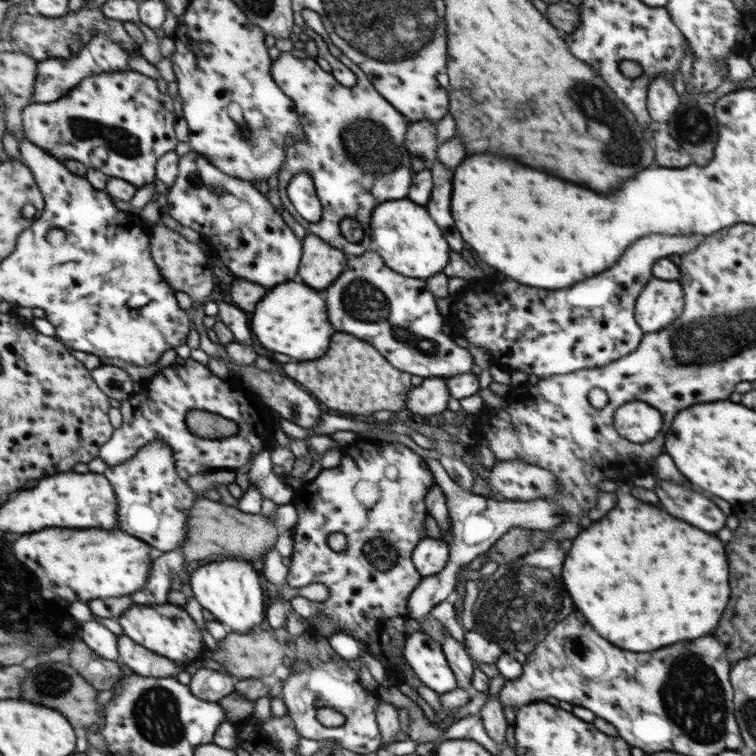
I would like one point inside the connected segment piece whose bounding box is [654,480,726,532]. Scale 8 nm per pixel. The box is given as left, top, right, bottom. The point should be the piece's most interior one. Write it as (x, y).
(692, 507)

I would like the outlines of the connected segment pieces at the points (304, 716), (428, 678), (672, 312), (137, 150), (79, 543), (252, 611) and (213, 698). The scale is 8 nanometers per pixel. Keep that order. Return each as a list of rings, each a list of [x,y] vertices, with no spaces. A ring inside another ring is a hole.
[[[318,658],[310,660],[310,666],[296,664],[290,674],[283,681],[281,699],[287,708],[287,714],[292,716],[293,724],[300,737],[308,740],[323,741],[334,740],[352,752],[360,755],[370,754],[380,749],[382,745],[381,732],[376,723],[374,709],[380,703],[375,692],[362,687],[358,679],[357,668],[350,668],[347,662],[320,662]],[[320,708],[332,708],[346,716],[342,727],[324,727],[316,717]]]
[[[422,631],[407,634],[403,655],[422,684],[439,695],[457,687],[454,671],[448,666],[443,648],[432,636]]]
[[[652,277],[636,299],[636,322],[644,333],[658,332],[682,314],[684,301],[684,290],[678,280]]]
[[[132,70],[102,72],[90,76],[55,102],[26,105],[19,119],[23,123],[26,138],[37,147],[46,149],[58,160],[77,160],[88,168],[98,169],[109,177],[126,180],[137,188],[154,182],[158,158],[166,152],[174,151],[179,142],[174,133],[179,116],[174,111],[171,96],[160,92],[155,79]]]
[[[46,528],[30,536],[20,536],[14,544],[14,552],[16,558],[34,572],[44,588],[70,602],[80,600],[87,603],[96,598],[129,596],[146,586],[152,568],[150,554],[154,552],[150,550],[153,548],[148,543],[144,544],[141,538],[138,540],[130,534],[120,528]]]
[[[231,558],[213,561],[194,568],[189,578],[189,586],[194,598],[202,608],[210,611],[216,621],[224,624],[229,632],[248,633],[265,627],[264,592],[260,586],[260,573],[250,561]]]
[[[202,666],[192,674],[188,686],[194,696],[208,702],[217,702],[234,691],[237,681],[222,670],[208,670]]]

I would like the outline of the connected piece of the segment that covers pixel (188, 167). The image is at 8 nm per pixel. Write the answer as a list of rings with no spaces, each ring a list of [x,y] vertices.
[[[196,151],[179,157],[178,176],[174,184],[168,187],[168,210],[170,216],[184,226],[204,234],[210,244],[216,248],[222,264],[232,270],[236,277],[246,276],[246,280],[266,288],[288,282],[298,274],[303,244],[298,240],[292,228],[284,221],[281,213],[270,200],[250,181],[226,175],[216,168],[204,155]]]

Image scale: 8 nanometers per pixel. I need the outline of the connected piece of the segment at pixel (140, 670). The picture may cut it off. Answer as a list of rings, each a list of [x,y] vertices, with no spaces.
[[[124,634],[117,636],[119,661],[134,673],[146,678],[176,677],[179,672],[186,670],[188,664],[176,663],[166,656],[158,655],[154,651],[134,642]]]

